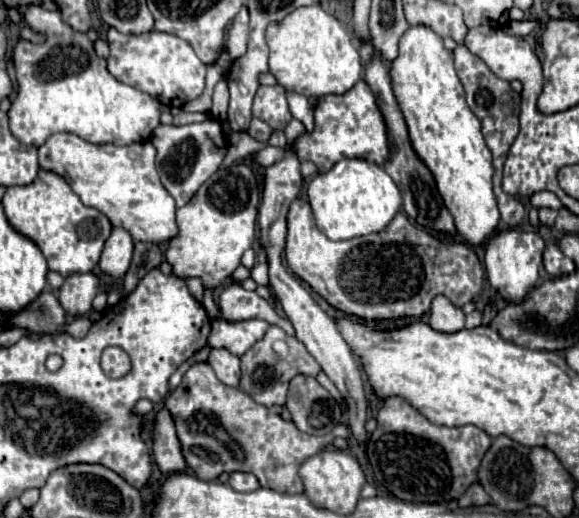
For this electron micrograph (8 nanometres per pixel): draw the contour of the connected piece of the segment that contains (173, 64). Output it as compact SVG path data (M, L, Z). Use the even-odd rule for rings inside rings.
M109 29L107 41L111 47L107 67L111 75L117 77L121 83L153 95L167 107L183 107L185 103L193 101L203 93L207 65L195 55L193 47L183 39L159 31L123 35L117 29Z

